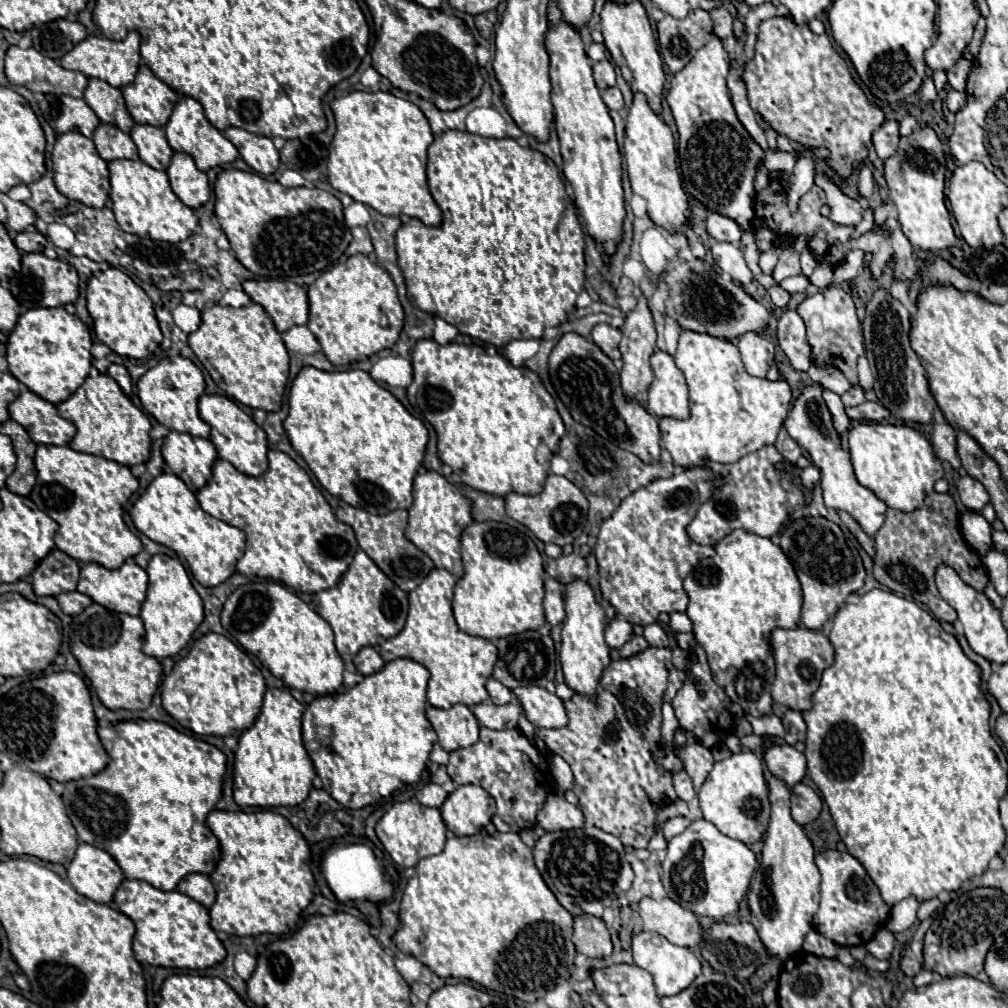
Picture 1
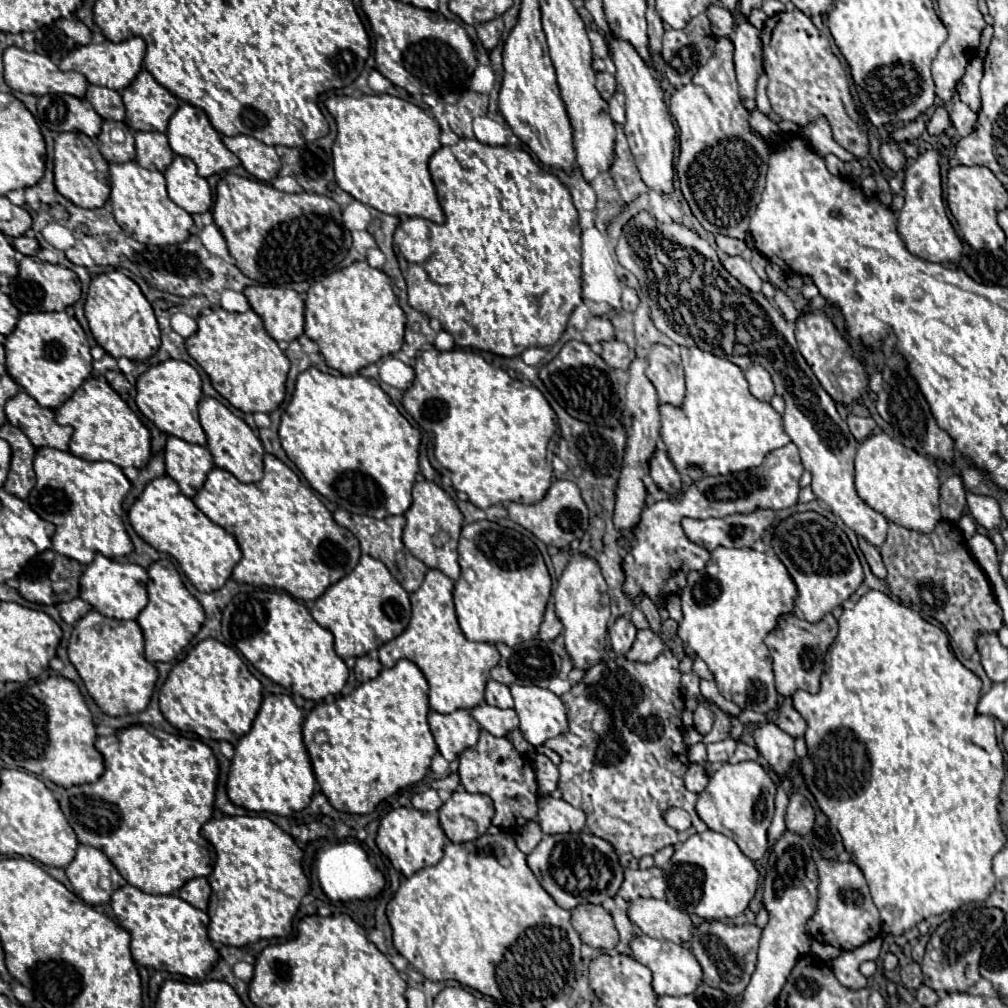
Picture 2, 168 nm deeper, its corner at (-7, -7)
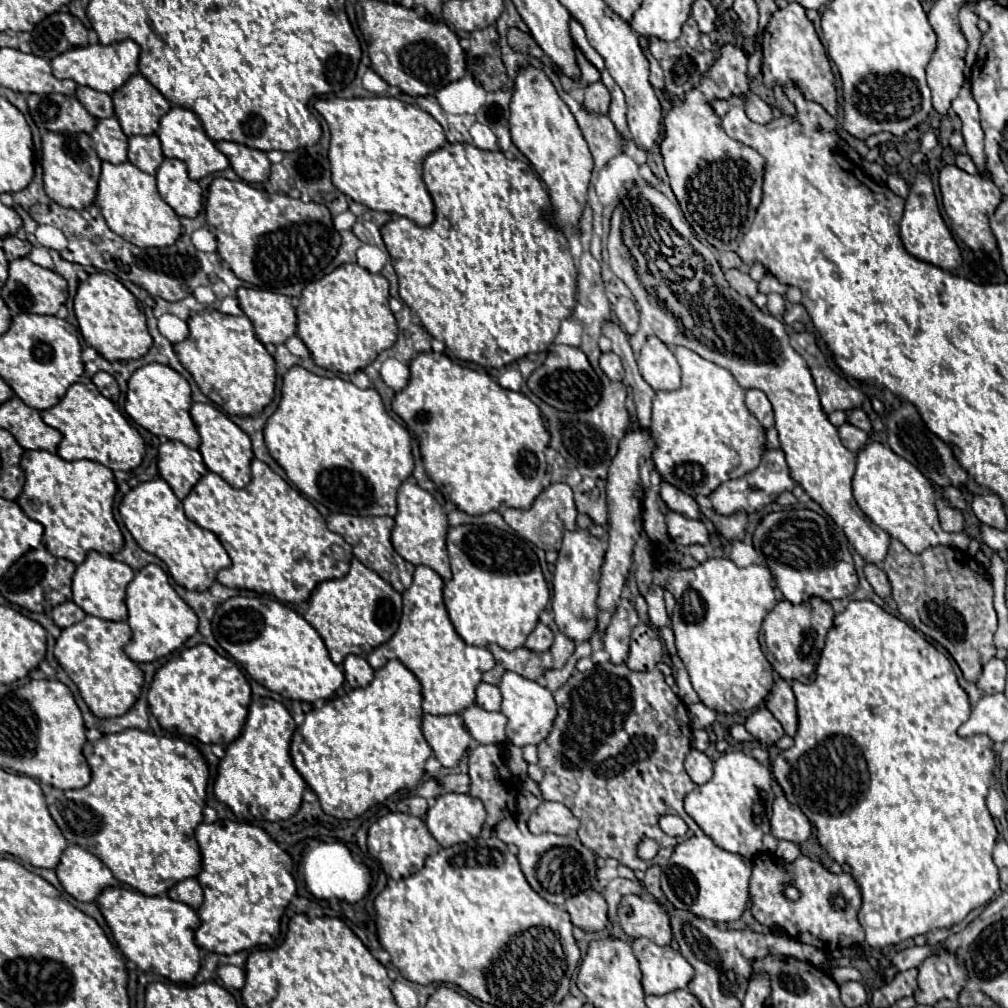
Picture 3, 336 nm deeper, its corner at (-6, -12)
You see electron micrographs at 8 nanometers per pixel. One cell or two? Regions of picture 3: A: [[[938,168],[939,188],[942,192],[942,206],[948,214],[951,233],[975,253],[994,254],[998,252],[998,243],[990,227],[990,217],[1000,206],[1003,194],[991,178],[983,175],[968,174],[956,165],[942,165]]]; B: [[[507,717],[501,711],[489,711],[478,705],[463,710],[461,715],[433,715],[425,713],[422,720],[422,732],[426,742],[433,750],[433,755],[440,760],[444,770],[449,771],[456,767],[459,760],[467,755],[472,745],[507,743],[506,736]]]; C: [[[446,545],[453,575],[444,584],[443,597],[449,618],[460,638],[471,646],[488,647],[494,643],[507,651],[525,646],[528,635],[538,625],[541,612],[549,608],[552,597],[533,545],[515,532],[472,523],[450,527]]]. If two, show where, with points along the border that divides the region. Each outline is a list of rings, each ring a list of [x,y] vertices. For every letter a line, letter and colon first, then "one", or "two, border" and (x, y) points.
A: one
B: two, border (461, 715), (463, 724), (474, 743)
C: one

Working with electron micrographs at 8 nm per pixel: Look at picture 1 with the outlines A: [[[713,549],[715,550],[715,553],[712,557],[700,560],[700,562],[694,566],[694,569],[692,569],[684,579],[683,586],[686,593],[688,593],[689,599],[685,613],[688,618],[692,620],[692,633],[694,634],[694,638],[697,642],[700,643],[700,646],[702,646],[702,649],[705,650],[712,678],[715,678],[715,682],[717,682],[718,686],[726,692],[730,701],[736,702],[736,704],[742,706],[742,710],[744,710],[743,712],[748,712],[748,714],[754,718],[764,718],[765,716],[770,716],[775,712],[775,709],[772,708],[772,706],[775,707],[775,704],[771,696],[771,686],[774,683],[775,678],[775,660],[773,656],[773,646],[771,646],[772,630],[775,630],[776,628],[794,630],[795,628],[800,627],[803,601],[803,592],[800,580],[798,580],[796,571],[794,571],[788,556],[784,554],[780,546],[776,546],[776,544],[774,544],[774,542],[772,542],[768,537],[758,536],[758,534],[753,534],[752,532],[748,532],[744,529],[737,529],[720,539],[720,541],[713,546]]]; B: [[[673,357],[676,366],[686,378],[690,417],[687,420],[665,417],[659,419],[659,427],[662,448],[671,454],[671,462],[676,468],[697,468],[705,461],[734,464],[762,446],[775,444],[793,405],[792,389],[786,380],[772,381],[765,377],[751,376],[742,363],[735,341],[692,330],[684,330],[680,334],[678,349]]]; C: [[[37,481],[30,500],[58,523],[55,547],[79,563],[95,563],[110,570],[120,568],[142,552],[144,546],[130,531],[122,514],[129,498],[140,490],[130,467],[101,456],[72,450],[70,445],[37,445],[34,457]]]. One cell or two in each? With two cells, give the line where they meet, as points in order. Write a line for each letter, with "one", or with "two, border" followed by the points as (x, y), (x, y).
A: one
B: one
C: one

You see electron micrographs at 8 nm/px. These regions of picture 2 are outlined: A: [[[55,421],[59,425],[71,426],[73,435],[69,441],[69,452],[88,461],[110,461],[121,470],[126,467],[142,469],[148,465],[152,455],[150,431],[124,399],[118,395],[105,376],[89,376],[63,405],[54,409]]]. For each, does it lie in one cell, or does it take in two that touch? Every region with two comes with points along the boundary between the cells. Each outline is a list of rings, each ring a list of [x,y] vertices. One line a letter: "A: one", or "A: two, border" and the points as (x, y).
A: one

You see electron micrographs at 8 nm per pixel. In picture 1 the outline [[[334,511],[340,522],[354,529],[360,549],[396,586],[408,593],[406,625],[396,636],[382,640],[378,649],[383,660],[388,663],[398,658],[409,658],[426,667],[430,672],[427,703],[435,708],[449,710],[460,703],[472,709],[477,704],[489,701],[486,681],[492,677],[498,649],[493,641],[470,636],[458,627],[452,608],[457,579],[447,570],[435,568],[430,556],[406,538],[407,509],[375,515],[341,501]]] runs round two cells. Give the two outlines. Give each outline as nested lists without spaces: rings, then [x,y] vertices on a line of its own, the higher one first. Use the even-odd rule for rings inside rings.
[[[341,501],[334,511],[340,522],[348,524],[354,529],[360,549],[366,552],[376,566],[404,592],[409,593],[416,590],[422,584],[424,578],[427,578],[428,574],[434,570],[435,565],[430,556],[424,554],[422,550],[406,538],[405,532],[409,519],[407,509],[393,510],[390,514],[375,515],[368,514],[363,508],[356,508]]]
[[[434,568],[416,590],[408,593],[409,611],[404,629],[392,638],[383,639],[378,647],[386,663],[409,658],[426,667],[430,672],[427,703],[443,710],[459,703],[472,709],[489,701],[486,681],[492,677],[498,660],[498,649],[493,641],[470,636],[458,627],[452,608],[456,581],[447,570]]]

